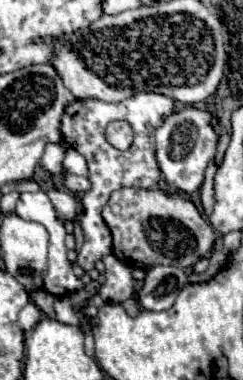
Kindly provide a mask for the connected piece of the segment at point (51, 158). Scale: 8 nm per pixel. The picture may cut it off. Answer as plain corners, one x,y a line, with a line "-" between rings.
62,140
56,144
48,144
48,148
40,160
42,170
50,172
54,178
64,178
64,168
62,168
64,154
66,154
66,146

